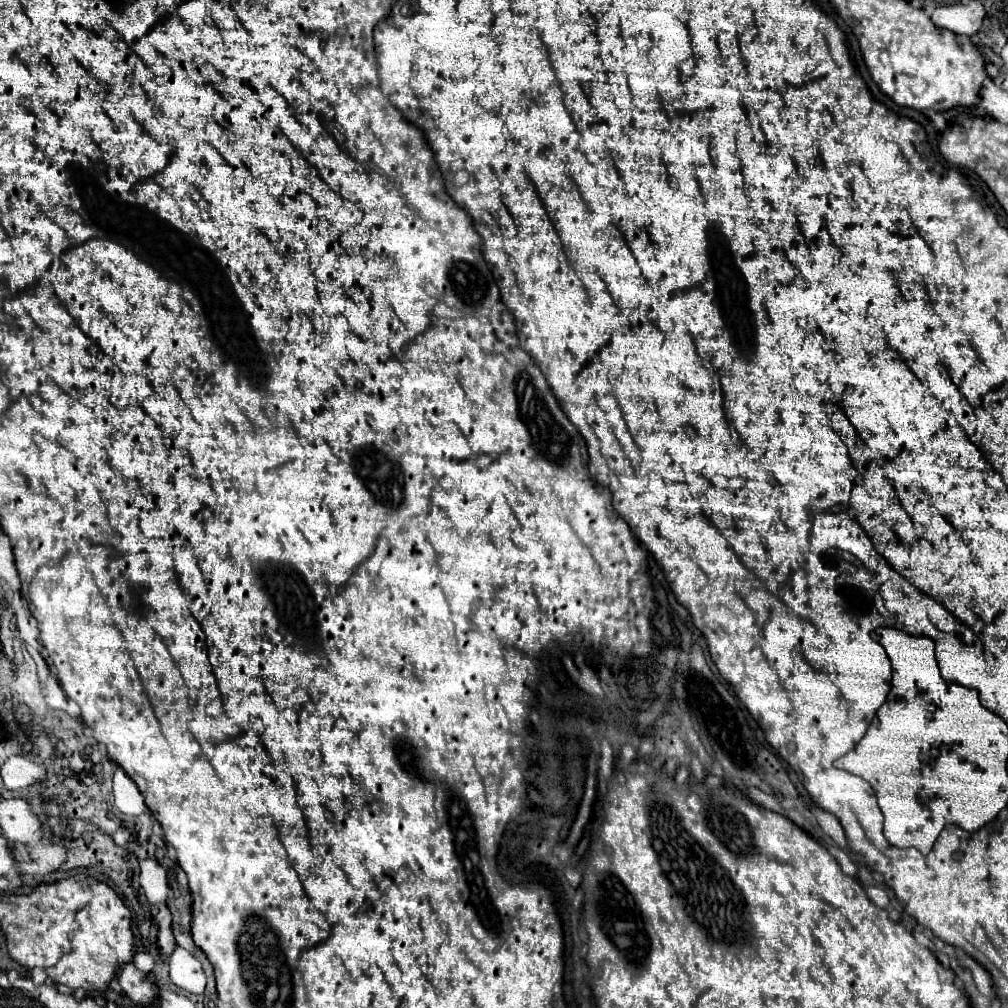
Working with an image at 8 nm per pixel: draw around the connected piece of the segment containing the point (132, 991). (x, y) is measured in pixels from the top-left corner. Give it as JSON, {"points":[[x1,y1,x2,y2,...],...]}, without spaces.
{"points":[[131,962,119,968,117,982,123,988,123,992,137,1004,149,1004,155,1000,153,978,149,978,145,972,135,968,135,964]]}

